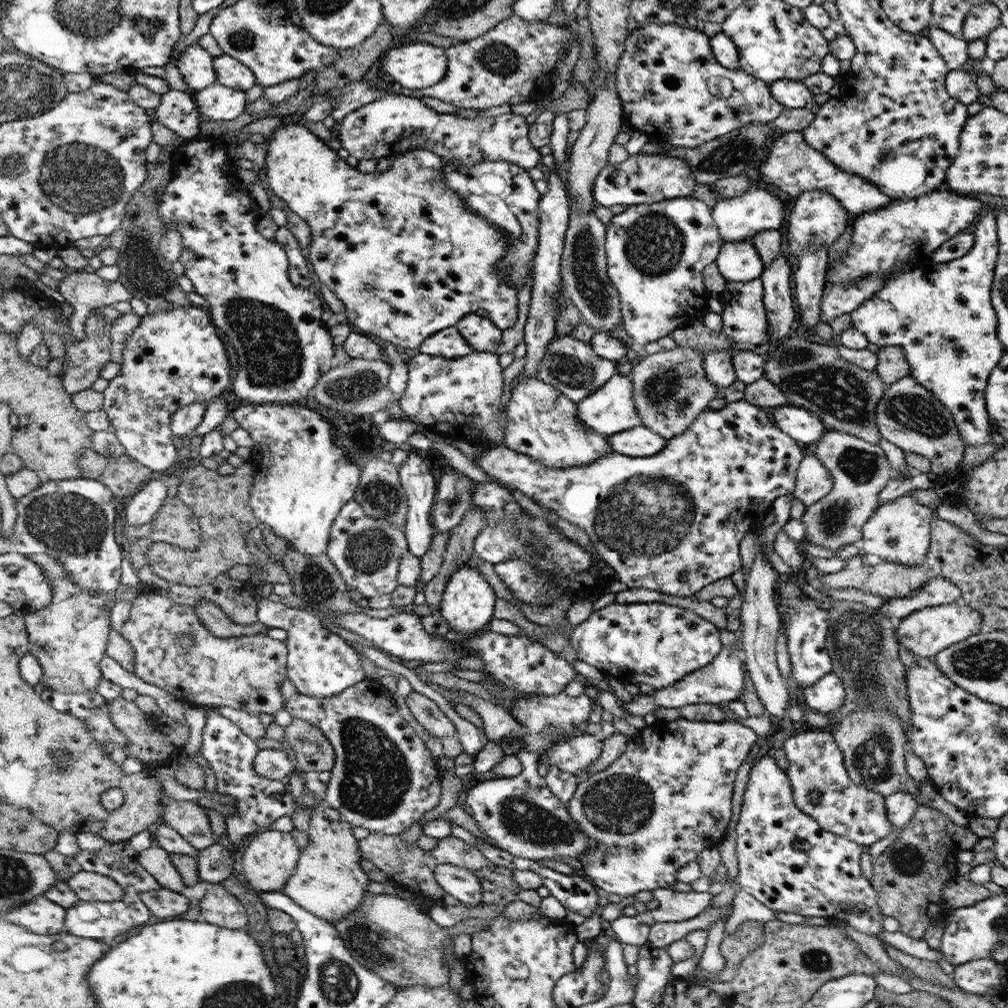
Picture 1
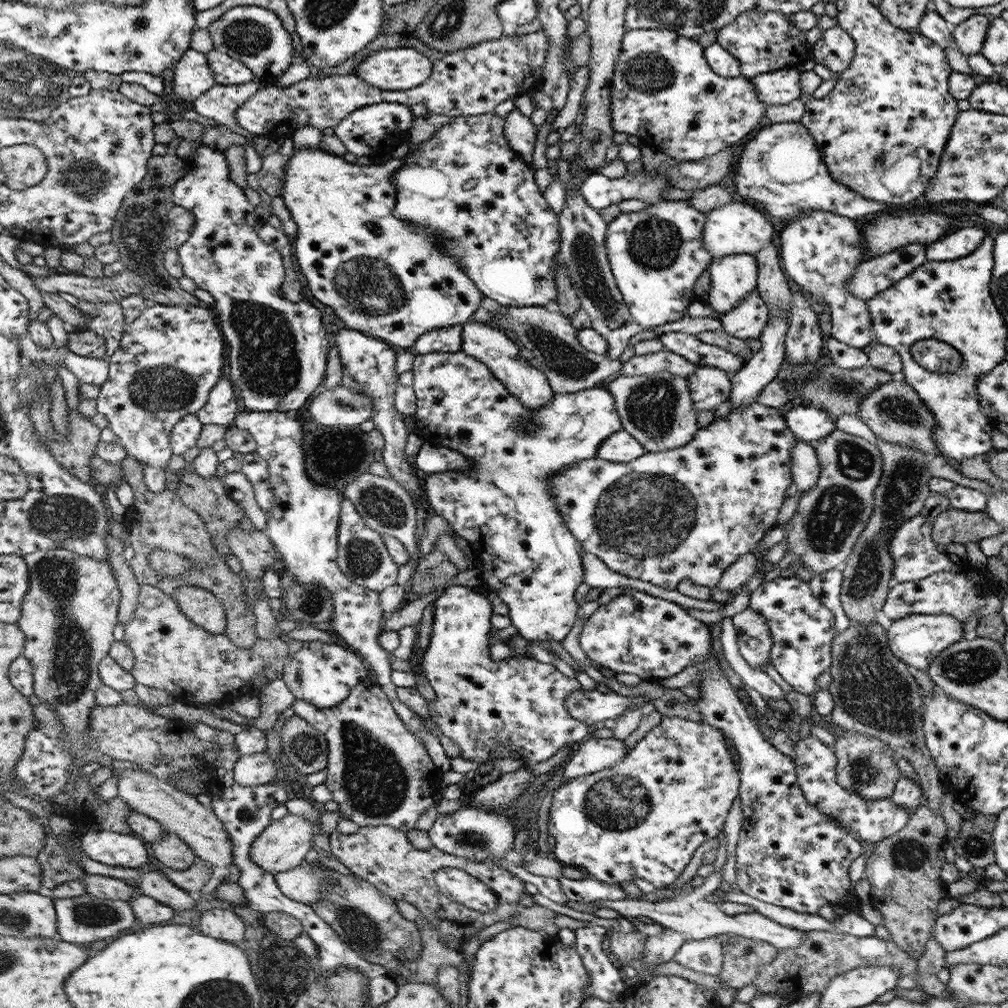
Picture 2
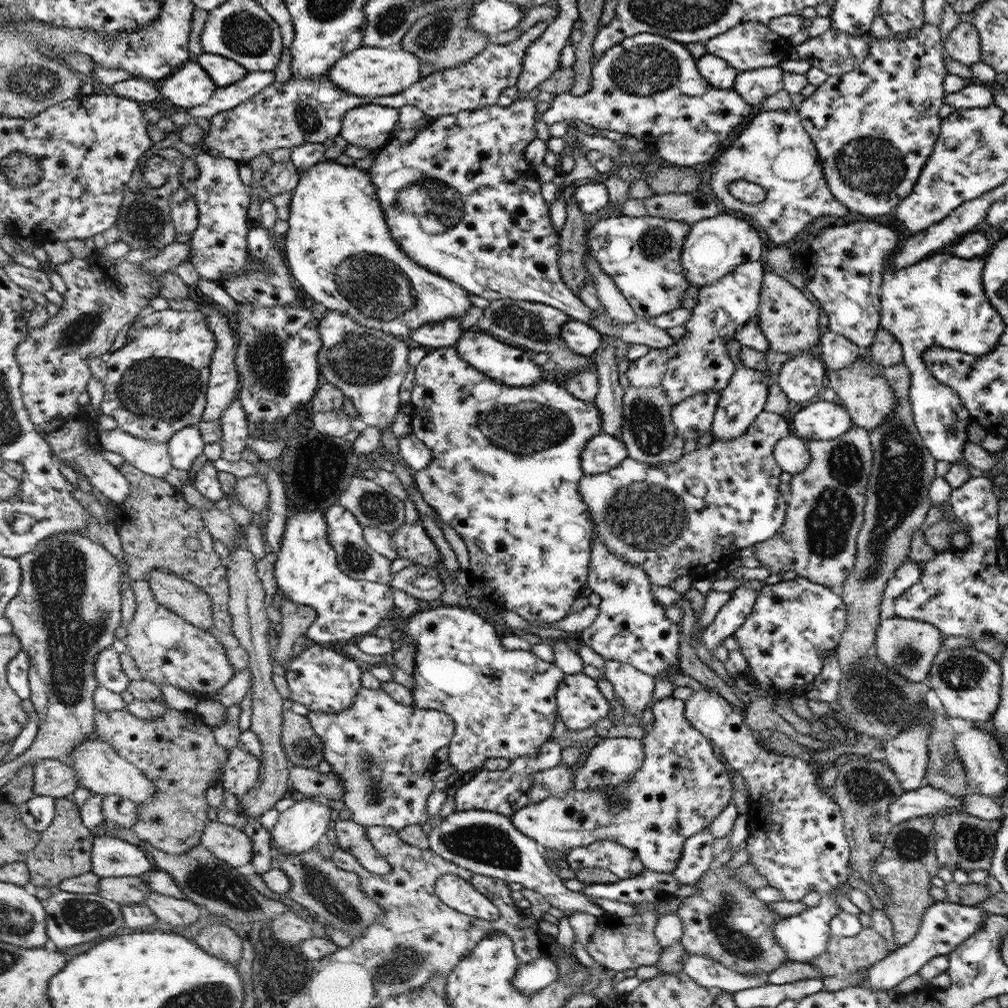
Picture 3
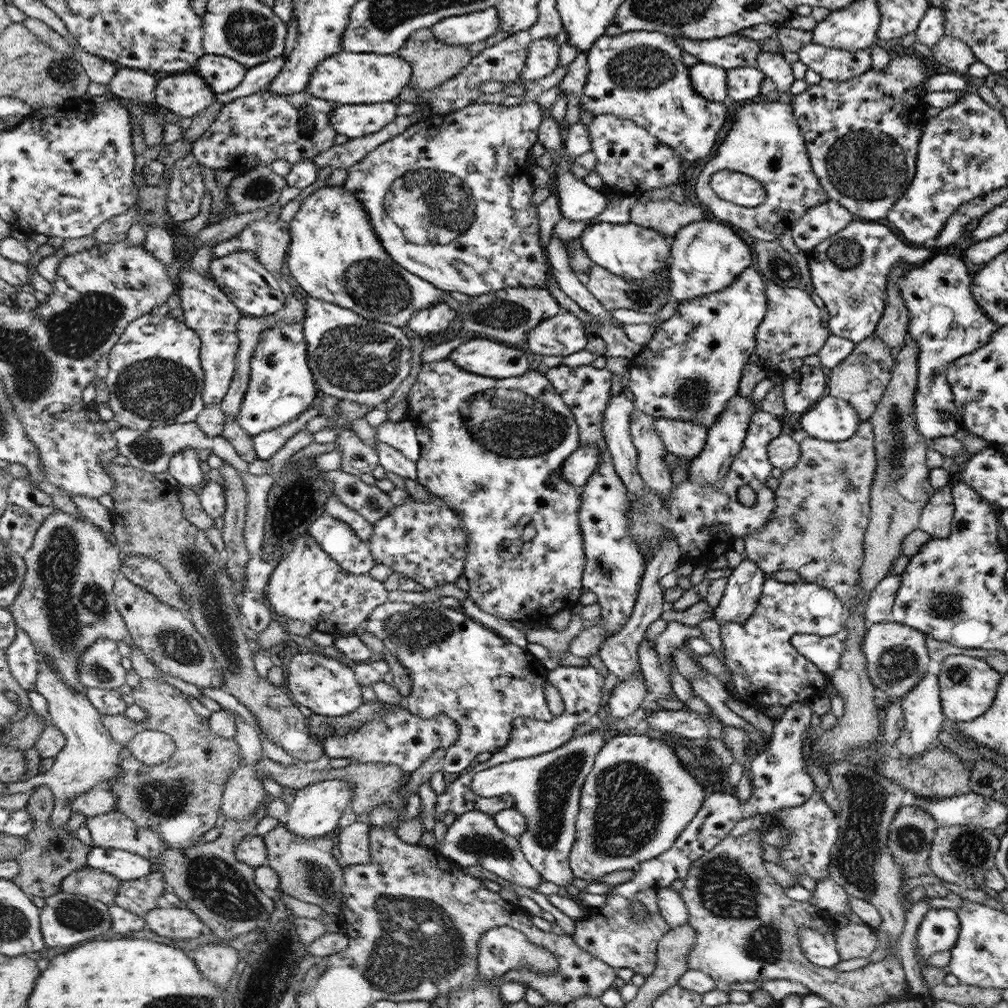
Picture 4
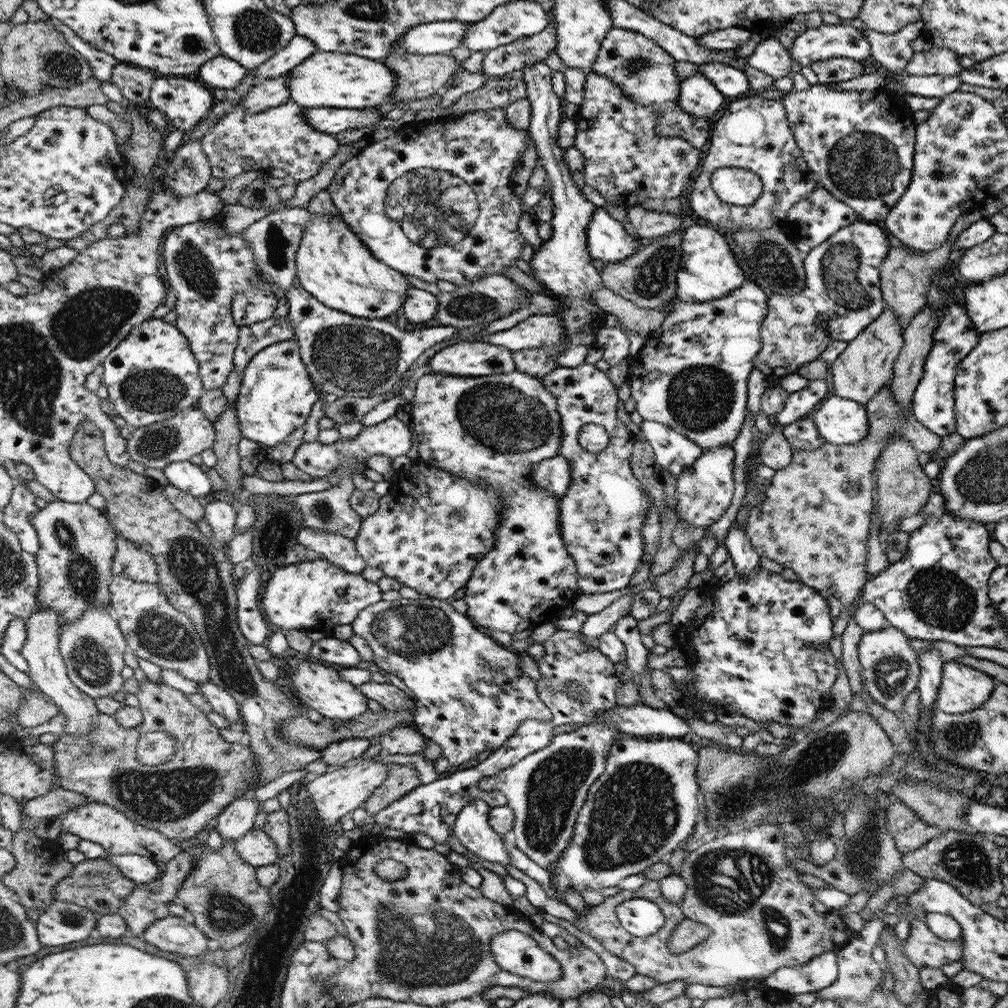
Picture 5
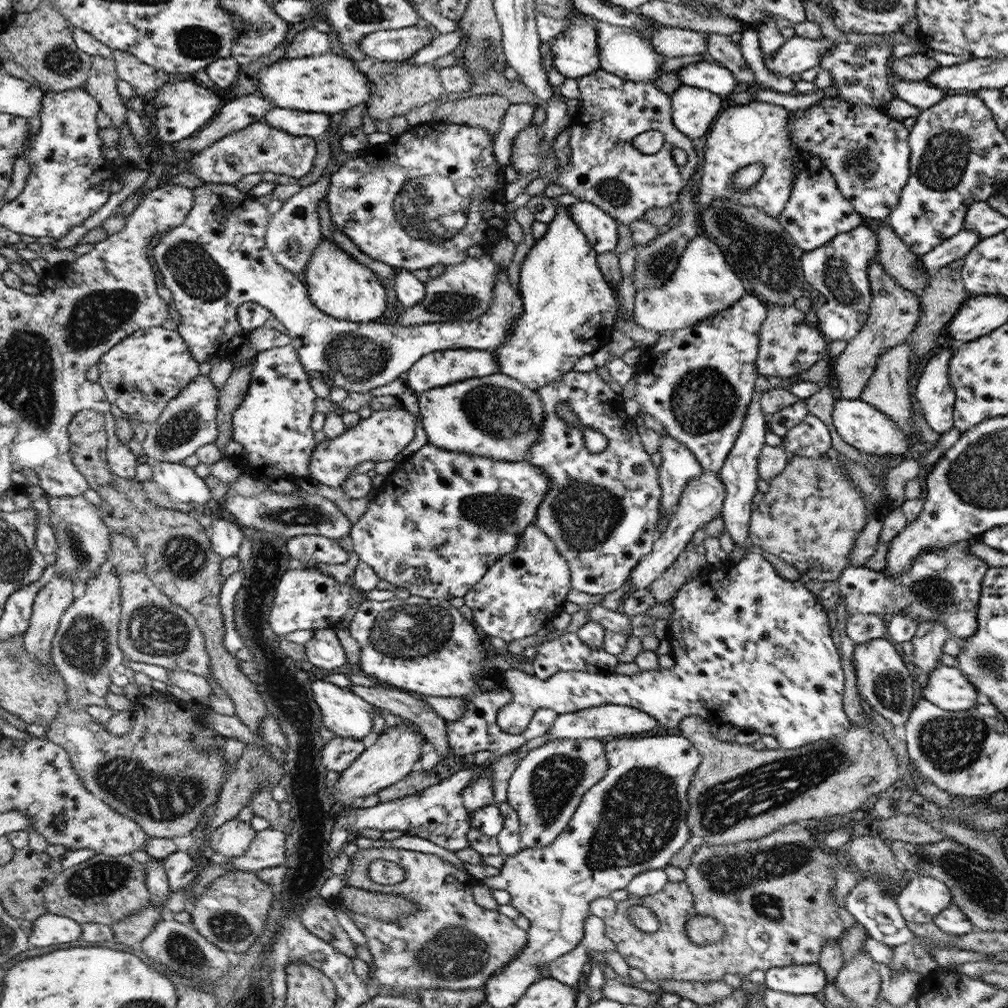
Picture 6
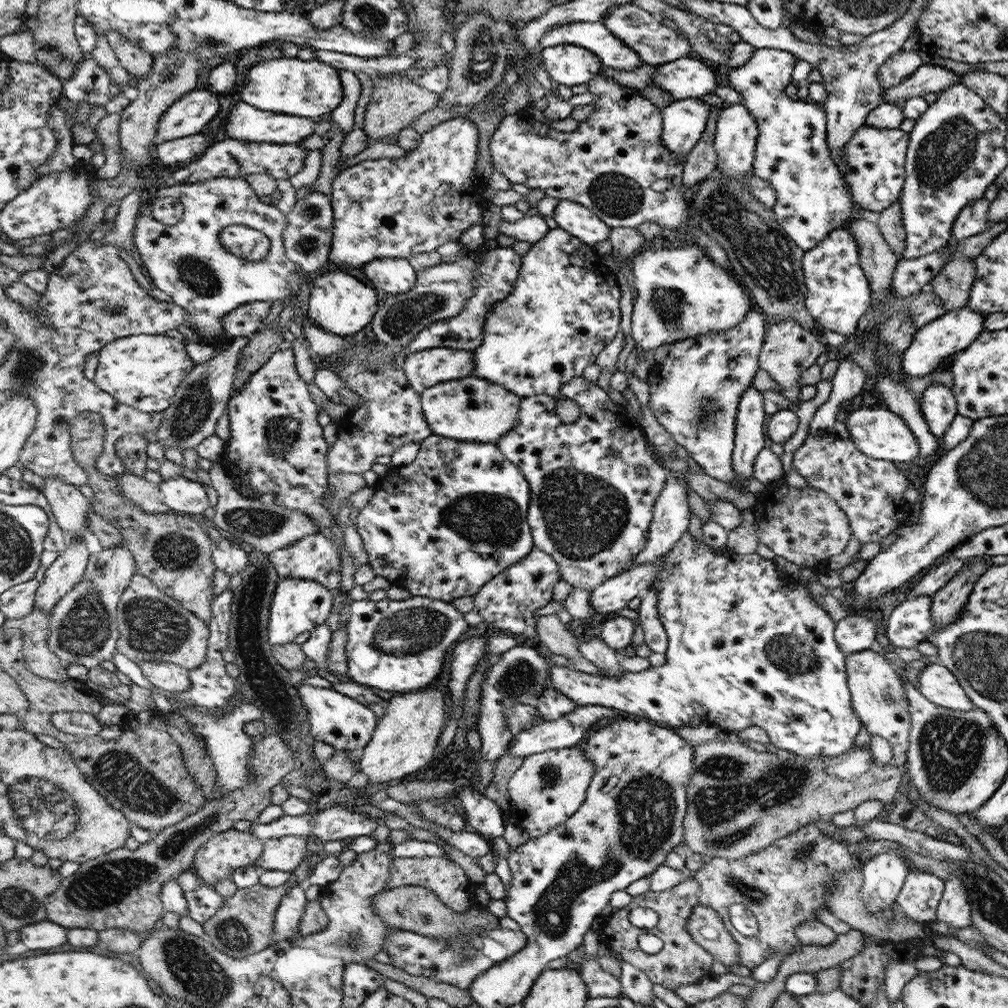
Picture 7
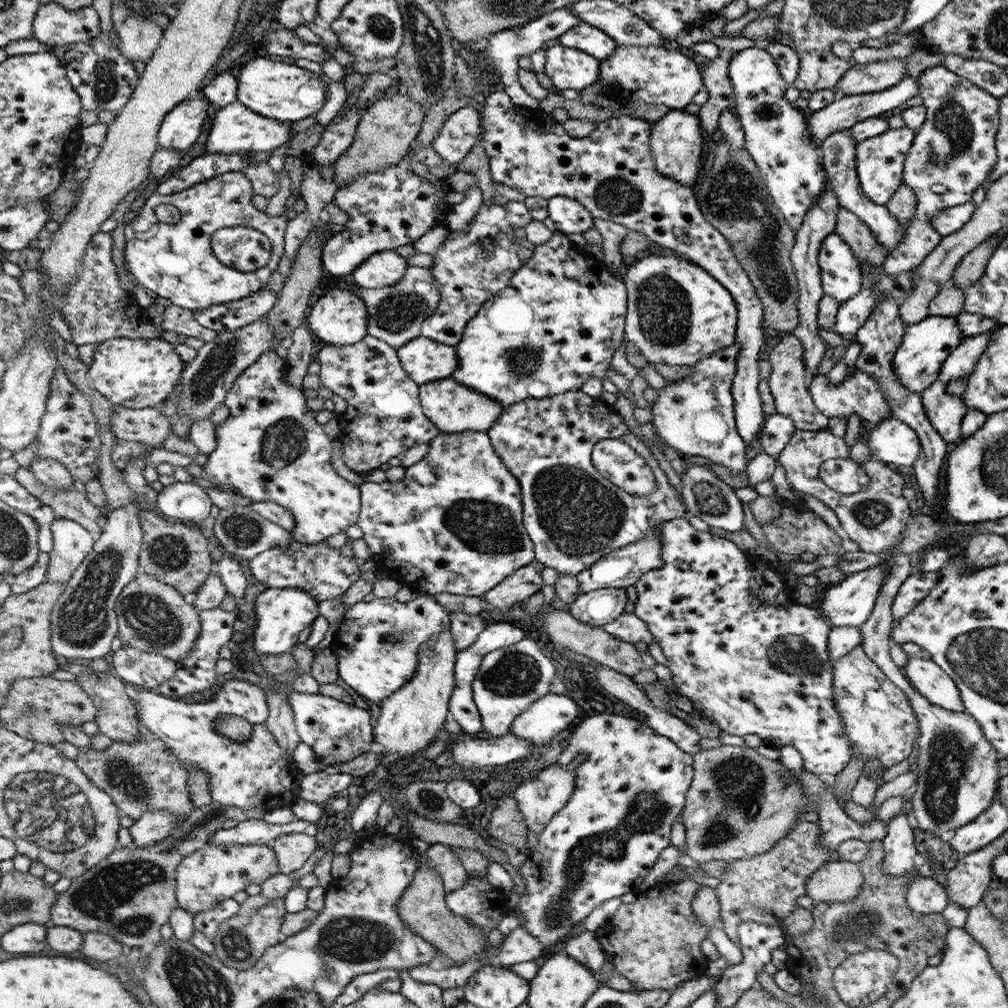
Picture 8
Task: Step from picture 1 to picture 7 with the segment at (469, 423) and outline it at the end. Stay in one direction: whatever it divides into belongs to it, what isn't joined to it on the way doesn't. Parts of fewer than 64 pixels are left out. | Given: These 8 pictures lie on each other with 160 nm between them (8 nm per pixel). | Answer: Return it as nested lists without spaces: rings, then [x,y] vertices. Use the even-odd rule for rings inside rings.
[[[473,375],[437,384],[422,393],[423,413],[434,435],[495,445],[518,423],[520,402],[522,398],[514,392]],[[533,545],[531,554],[488,582],[473,596],[474,611],[483,618],[490,631],[506,632],[520,642],[537,641],[535,612],[552,601],[552,587],[561,578],[554,557]]]

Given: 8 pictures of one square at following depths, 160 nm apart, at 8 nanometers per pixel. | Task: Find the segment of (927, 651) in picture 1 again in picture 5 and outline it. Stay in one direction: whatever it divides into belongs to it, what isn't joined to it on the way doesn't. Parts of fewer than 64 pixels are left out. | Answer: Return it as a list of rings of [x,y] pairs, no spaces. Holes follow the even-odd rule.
[[[895,627],[866,632],[858,644],[859,662],[870,697],[895,714],[900,714],[908,694],[918,685],[920,656],[912,650],[912,645],[910,638]]]

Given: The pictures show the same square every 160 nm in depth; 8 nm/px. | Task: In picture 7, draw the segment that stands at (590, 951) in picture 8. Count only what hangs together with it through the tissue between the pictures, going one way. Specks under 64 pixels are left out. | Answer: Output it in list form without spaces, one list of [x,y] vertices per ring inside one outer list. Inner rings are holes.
[[[599,952],[599,956],[593,959],[587,959],[585,956],[580,962],[583,980],[589,988],[589,998],[624,997],[621,982],[600,967],[598,959],[601,955]]]

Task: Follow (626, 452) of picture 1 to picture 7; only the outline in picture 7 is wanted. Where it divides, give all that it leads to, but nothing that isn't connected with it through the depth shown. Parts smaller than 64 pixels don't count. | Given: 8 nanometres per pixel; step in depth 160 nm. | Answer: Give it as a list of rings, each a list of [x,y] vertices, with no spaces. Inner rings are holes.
[[[430,435],[423,442],[419,443],[419,454],[411,464],[402,467],[393,467],[383,476],[379,477],[375,486],[373,486],[373,497],[371,497],[366,507],[360,510],[356,516],[356,528],[362,537],[365,551],[368,553],[368,564],[374,569],[375,576],[383,576],[389,582],[406,588],[413,596],[425,596],[434,600],[444,600],[451,602],[455,598],[465,596],[473,597],[488,582],[491,582],[496,575],[507,570],[512,564],[516,564],[531,554],[533,550],[533,536],[531,535],[530,525],[526,515],[530,502],[530,487],[527,480],[522,476],[520,469],[512,464],[498,444],[478,441],[457,441],[448,437]]]

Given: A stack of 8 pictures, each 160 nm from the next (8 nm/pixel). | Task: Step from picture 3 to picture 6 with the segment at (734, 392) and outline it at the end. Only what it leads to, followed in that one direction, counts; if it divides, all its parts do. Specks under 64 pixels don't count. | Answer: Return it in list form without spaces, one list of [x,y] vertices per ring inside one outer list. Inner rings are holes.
[[[704,470],[691,480],[683,492],[683,496],[681,496],[680,503],[675,504],[675,512],[673,512],[671,524],[660,535],[660,540],[656,540],[652,552],[644,556],[635,570],[632,571],[631,579],[628,579],[628,584],[632,584],[629,592],[648,589],[668,567],[675,563],[679,554],[684,552],[686,546],[691,543],[695,532],[699,530],[700,526],[706,526],[713,518],[721,514],[726,494],[727,491],[724,488],[723,481],[719,479],[719,475],[716,472]]]

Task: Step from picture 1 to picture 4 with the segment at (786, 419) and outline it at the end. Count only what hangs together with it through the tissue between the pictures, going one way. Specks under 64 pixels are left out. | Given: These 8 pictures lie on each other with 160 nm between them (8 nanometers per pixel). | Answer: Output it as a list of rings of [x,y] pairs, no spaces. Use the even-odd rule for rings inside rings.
[[[825,394],[802,415],[800,424],[812,438],[840,442],[852,438],[861,421],[849,402]]]

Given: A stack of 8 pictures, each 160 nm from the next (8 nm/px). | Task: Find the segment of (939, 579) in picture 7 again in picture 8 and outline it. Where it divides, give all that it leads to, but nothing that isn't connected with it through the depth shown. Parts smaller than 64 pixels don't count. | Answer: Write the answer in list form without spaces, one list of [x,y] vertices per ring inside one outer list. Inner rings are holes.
[[[919,571],[910,575],[900,585],[898,594],[892,603],[892,617],[894,623],[906,617],[916,605],[927,595],[927,592],[939,581],[939,571]]]

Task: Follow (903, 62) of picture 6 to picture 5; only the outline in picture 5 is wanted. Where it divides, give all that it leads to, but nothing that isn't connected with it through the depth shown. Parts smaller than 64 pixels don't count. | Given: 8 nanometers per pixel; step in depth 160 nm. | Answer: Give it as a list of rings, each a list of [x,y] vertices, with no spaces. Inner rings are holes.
[[[933,46],[928,52],[914,53],[905,67],[912,76],[954,76],[962,69],[959,54],[941,46]]]

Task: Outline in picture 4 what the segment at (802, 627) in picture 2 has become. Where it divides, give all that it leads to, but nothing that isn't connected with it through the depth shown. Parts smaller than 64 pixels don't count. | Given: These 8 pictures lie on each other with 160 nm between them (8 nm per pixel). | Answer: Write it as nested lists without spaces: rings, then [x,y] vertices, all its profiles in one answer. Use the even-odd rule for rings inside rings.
[[[771,578],[765,580],[755,612],[742,623],[719,624],[722,639],[722,664],[730,673],[730,685],[737,696],[754,707],[784,706],[804,703],[826,695],[830,678],[816,664],[807,660],[792,647],[792,636],[814,634],[817,636],[841,635],[845,624],[846,608],[832,590],[801,580],[782,584]]]

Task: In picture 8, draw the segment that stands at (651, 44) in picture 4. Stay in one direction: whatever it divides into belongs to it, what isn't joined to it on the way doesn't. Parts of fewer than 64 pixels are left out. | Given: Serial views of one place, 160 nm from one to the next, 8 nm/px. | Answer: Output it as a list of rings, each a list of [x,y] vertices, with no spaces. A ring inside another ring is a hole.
[[[578,23],[558,37],[560,45],[577,48],[598,60],[607,59],[618,50],[618,42],[595,25]]]

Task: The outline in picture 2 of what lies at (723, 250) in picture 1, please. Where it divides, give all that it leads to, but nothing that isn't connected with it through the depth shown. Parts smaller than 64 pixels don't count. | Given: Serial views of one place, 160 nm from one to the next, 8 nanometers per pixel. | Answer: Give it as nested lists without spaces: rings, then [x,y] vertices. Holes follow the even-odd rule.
[[[734,254],[711,260],[711,287],[704,301],[722,318],[758,289],[759,264],[754,254]]]

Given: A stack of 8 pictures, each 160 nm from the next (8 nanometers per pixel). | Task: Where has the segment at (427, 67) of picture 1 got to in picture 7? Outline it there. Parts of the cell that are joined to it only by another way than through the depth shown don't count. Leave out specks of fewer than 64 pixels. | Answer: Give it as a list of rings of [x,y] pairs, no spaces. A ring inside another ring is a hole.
[[[297,57],[261,60],[248,70],[244,87],[239,92],[246,104],[268,112],[316,118],[332,112],[343,102],[343,83],[338,69],[330,64]]]

